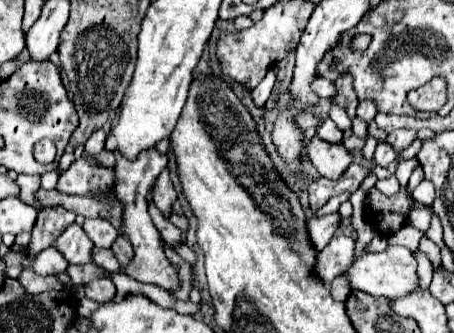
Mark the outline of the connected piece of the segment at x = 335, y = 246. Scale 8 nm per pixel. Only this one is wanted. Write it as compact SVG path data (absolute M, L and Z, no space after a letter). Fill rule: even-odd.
M336 235L316 257L316 275L330 285L330 281L346 271L356 259L356 239Z

